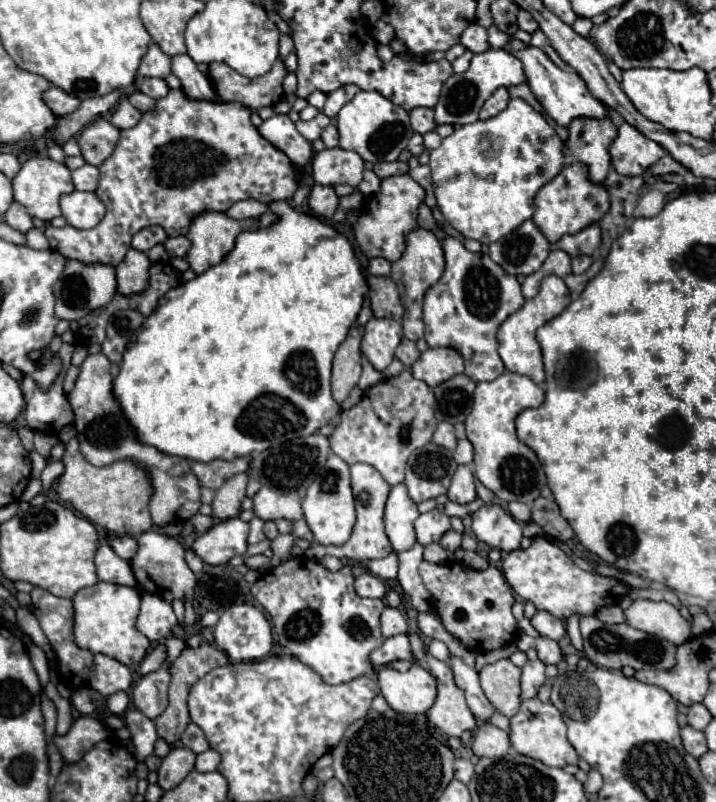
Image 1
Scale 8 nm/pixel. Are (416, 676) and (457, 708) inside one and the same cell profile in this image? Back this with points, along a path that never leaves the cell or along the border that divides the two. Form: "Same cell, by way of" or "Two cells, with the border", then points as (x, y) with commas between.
Two cells, with the border (419, 665), (434, 676), (438, 685), (436, 701), (426, 715)

